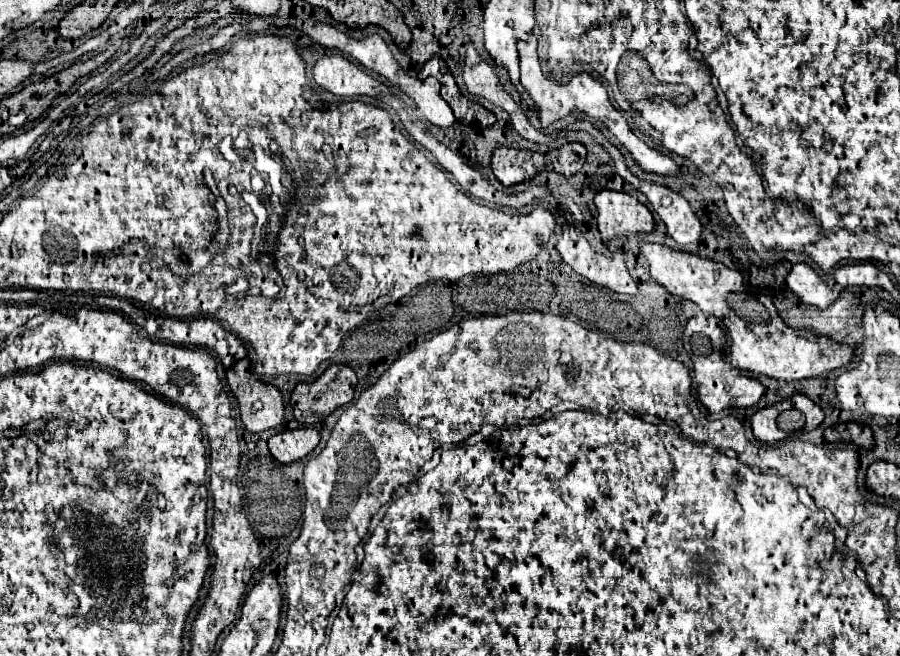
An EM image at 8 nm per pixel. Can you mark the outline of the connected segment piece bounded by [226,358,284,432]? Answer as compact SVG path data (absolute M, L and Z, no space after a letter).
M244 358L226 370L230 390L240 404L240 416L250 432L276 428L284 420L284 400L276 386L270 386L250 372L250 360Z

